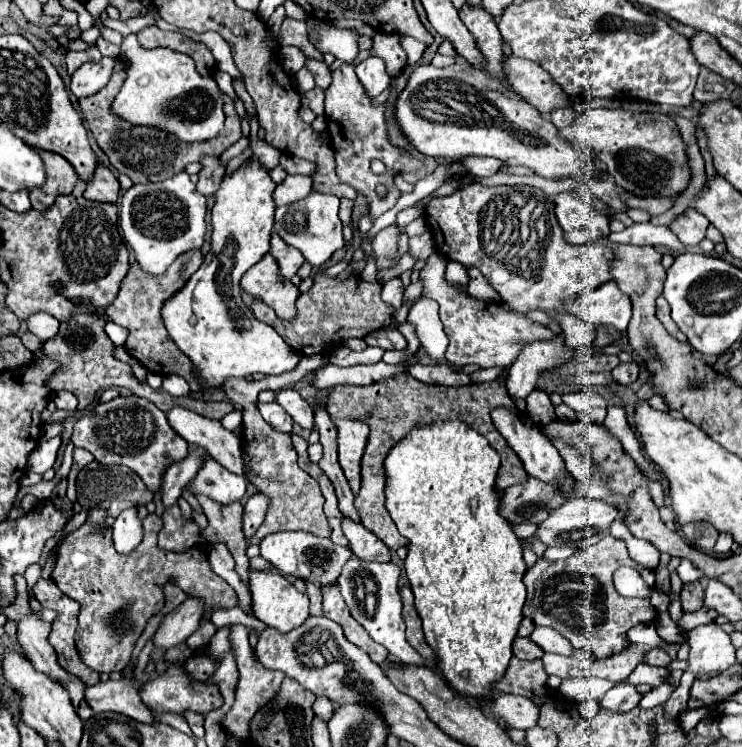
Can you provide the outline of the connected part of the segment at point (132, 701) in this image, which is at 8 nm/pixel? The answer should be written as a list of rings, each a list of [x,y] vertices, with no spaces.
[[[110,679],[106,683],[100,681],[94,687],[86,687],[86,701],[96,713],[114,711],[132,717],[134,721],[140,723],[148,723],[148,725],[156,723],[154,715],[140,699],[138,687],[134,687],[130,679],[120,679],[120,681]]]

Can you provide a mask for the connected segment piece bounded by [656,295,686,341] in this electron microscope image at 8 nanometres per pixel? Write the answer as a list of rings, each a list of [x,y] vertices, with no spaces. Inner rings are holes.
[[[662,295],[656,299],[656,315],[658,315],[658,319],[660,319],[662,325],[668,329],[668,333],[670,333],[672,337],[676,337],[678,341],[686,341],[684,333],[682,333],[682,331],[676,327],[676,323],[672,321],[672,317],[670,316],[670,305]]]

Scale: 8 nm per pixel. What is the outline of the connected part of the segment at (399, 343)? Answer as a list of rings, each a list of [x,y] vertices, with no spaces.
[[[378,329],[366,337],[366,345],[378,345],[382,349],[402,351],[402,349],[406,349],[408,343],[398,329]]]

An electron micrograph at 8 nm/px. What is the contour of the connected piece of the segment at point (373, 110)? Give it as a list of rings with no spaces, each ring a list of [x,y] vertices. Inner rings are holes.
[[[344,63],[342,67],[332,71],[332,85],[326,91],[326,119],[328,119],[328,133],[332,137],[332,149],[336,153],[336,167],[338,167],[338,177],[346,183],[352,185],[356,191],[364,193],[370,201],[370,213],[372,217],[380,217],[388,209],[392,209],[400,197],[398,187],[394,185],[394,177],[400,171],[416,171],[420,167],[420,161],[404,153],[402,149],[394,147],[386,139],[386,121],[384,121],[384,105],[374,105],[372,99],[364,97],[364,87],[360,85],[354,65]],[[380,159],[386,163],[386,173],[376,175],[370,169],[370,161]],[[384,183],[392,189],[384,201],[376,197],[376,185]]]

